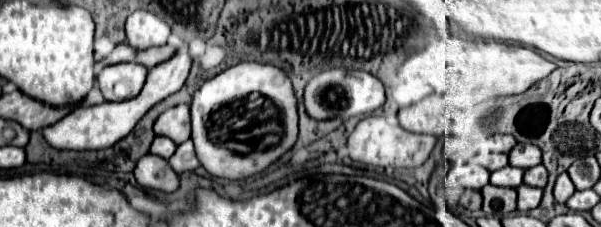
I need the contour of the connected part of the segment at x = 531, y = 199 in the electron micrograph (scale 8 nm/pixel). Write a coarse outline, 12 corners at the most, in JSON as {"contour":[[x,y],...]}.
{"contour":[[519,185],[517,209],[531,211],[541,203],[543,189]]}

